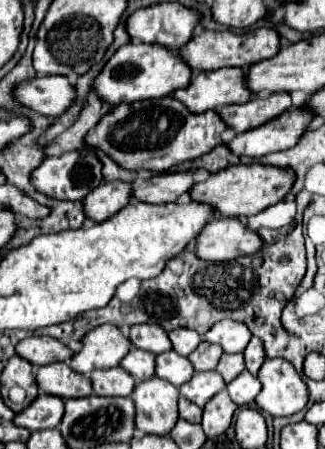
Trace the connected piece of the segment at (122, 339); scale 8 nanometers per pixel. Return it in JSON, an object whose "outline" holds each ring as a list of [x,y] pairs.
{"outline":[[[113,324],[93,328],[83,336],[83,348],[71,358],[69,366],[79,374],[89,374],[95,368],[113,368],[131,350],[131,342]]]}

